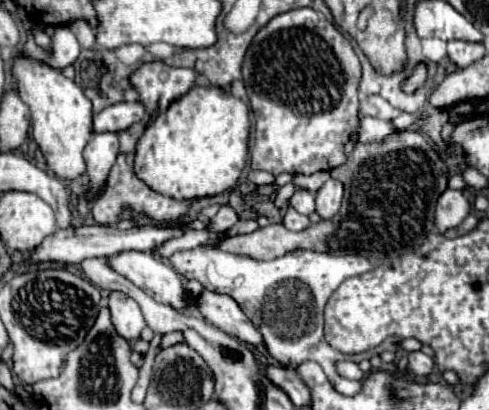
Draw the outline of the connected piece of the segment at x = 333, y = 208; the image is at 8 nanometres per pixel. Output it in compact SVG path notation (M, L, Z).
M328 179L316 193L316 213L322 219L332 219L342 203L344 185L338 179Z

